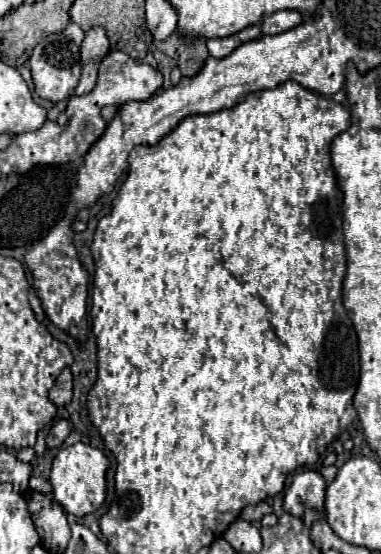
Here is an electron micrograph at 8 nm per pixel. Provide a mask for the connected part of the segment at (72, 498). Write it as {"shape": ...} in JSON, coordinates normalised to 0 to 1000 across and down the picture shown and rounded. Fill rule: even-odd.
{"shape":[[[215,798],[189,801],[178,809],[163,809],[136,830],[131,863],[126,863],[136,874],[142,903],[178,928],[194,928],[205,935],[262,917],[262,910],[278,899],[278,863],[273,863],[278,845],[283,845],[283,827],[257,809],[241,809],[241,805],[215,801]]]}

